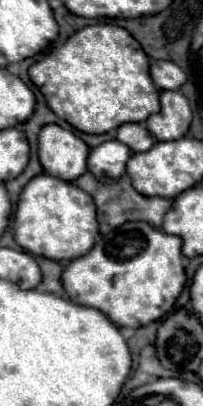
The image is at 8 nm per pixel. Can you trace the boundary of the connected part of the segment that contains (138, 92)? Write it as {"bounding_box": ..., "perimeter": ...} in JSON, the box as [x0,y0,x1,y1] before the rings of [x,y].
{"bounding_box":[30,25,160,133],"perimeter":[[[88,25],[76,31],[64,45],[50,49],[42,61],[34,63],[30,69],[32,83],[42,91],[46,97],[48,107],[72,127],[82,133],[106,133],[110,129],[120,127],[122,123],[144,123],[150,115],[160,111],[160,91],[154,87],[150,79],[150,65],[148,57],[138,45],[138,41],[118,25]]]}

